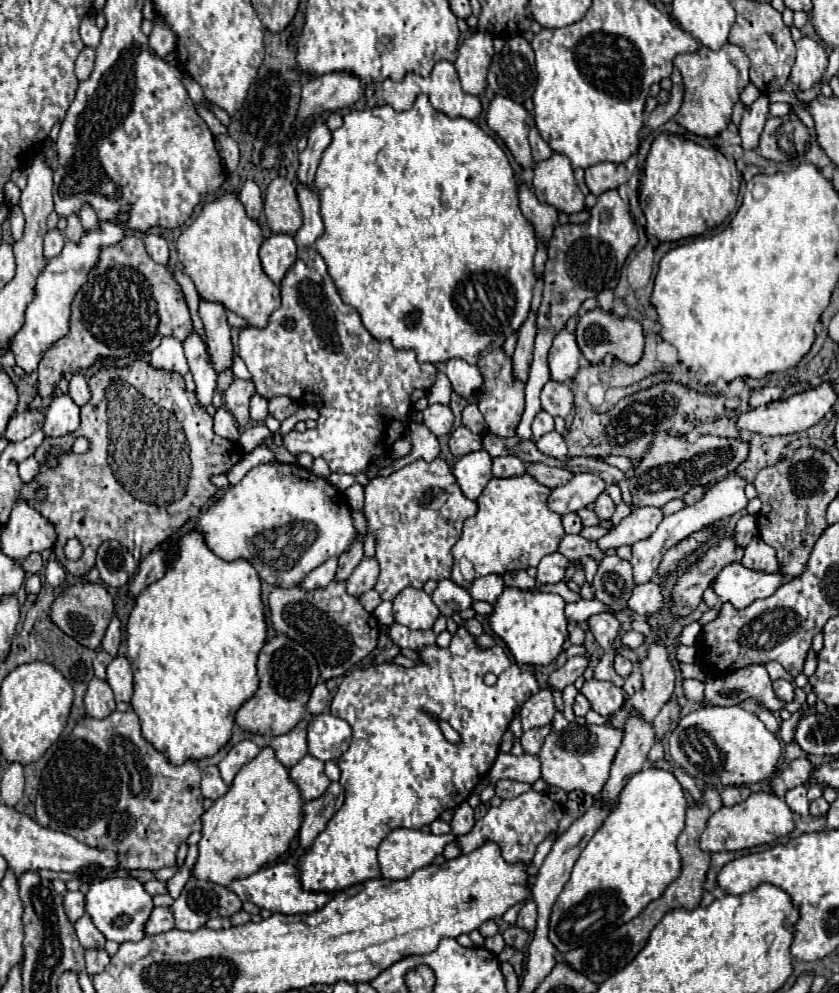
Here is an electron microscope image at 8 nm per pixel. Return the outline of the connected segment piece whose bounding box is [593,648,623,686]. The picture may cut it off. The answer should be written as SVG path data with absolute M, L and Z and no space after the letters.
M613 648L605 650L605 656L603 656L601 662L597 664L593 678L597 678L597 680L609 680L609 682L613 682L615 686L621 686L623 678L613 670L613 654L615 654Z

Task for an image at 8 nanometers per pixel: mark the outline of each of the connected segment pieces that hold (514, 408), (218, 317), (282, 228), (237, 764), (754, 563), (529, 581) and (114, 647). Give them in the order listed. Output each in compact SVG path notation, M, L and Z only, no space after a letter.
M497 348L497 350L491 350L487 354L483 354L479 358L479 370L485 378L483 386L481 386L481 398L479 398L479 410L481 414L485 416L485 422L489 426L489 430L495 434L495 436L501 436L501 438L511 438L515 436L515 430L517 430L517 422L523 414L523 382L515 380L513 378L513 372L511 372L511 360L505 356L503 348Z
M201 300L199 316L205 326L205 336L207 336L207 344L209 344L215 372L221 374L223 370L231 370L233 342L231 342L231 328L225 318L225 308L221 304Z
M275 178L265 192L265 216L271 232L295 234L301 228L303 214L297 200L295 184L287 178Z
M243 740L239 744L235 744L229 754L219 762L219 770L221 770L221 778L225 780L225 784L229 786L235 778L235 774L247 764L251 762L255 756L259 754L259 748L255 742L251 740Z
M755 536L749 542L749 546L745 546L745 556L743 556L741 564L745 568L765 570L765 572L773 572L779 566L777 556L775 556L775 550L769 544L765 544L759 536Z
M520 570L516 574L504 574L503 581L508 587L516 587L520 589L534 588L536 586L536 579L529 576L526 570Z
M113 618L111 624L109 624L109 628L107 628L107 634L105 634L105 638L103 638L103 644L101 644L101 648L103 648L111 658L117 656L119 636L121 636L121 634L119 634L119 620Z

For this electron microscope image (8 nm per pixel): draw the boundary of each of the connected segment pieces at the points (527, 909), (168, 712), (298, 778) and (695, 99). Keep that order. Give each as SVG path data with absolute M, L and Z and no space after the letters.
M527 900L527 902L525 902L525 906L521 908L515 924L517 924L519 928L527 930L527 932L533 932L533 930L535 930L535 924L537 924L537 906L535 906L533 900Z
M193 530L185 536L181 536L179 546L175 548L175 552L169 558L169 566L167 572L161 580L153 582L149 588L145 588L137 600L135 600L135 608L129 616L127 622L127 658L131 662L133 668L133 676L135 676L135 694L131 700L133 710L137 712L139 720L141 720L141 730L143 730L143 738L147 742L151 742L161 754L165 754L173 764L183 764L185 760L201 760L201 758L209 758L213 754L219 752L219 748L223 748L229 738L231 738L231 728L235 724L235 714L237 710L257 692L259 688L259 678L257 678L257 654L263 648L267 638L267 624L265 624L265 608L261 602L261 578L257 574L257 570L243 558L239 560L221 560L219 556L215 556L209 546L203 540L203 534Z
M307 754L293 768L289 768L289 778L297 784L303 800L319 798L331 784L323 772L323 762Z
M725 44L717 52L709 48L701 48L695 54L679 54L675 56L673 64L681 70L683 86L685 86L683 104L679 116L675 116L675 122L697 136L705 136L705 138L719 136L729 126L731 108L739 100L739 94L743 90L745 80L741 72L749 72L747 54L739 46Z

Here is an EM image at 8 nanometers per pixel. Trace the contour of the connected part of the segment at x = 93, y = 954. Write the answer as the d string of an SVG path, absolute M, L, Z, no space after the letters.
M87 950L85 952L85 968L87 974L101 974L101 970L105 970L105 966L109 964L109 954L105 950Z

